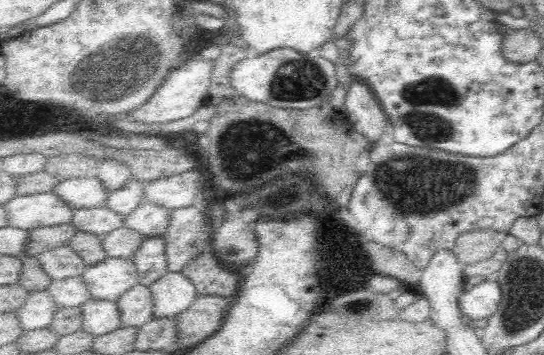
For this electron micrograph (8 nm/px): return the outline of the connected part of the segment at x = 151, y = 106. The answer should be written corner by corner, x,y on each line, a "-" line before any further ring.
189,60
189,62
181,64
167,76
163,86
143,106
131,110
129,116
137,122
147,122
147,124
163,124
163,122
173,122
173,120
191,116
203,102
210,101
213,97
209,96
209,94
213,94
212,88
209,88
211,68
213,68
211,60
201,60
201,62

